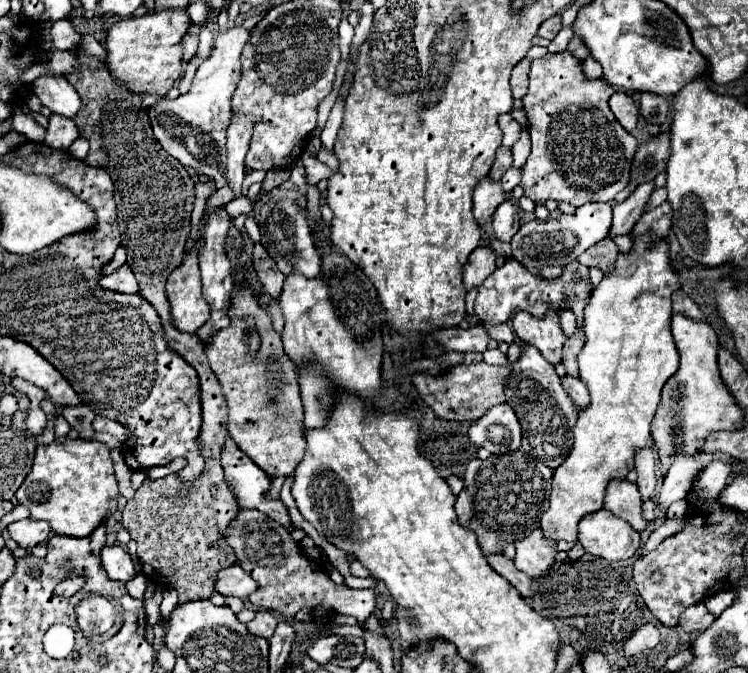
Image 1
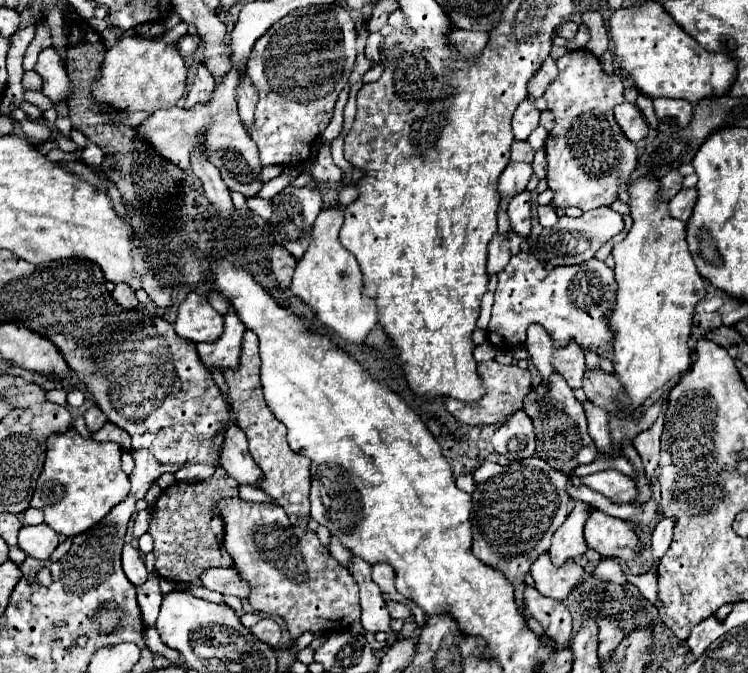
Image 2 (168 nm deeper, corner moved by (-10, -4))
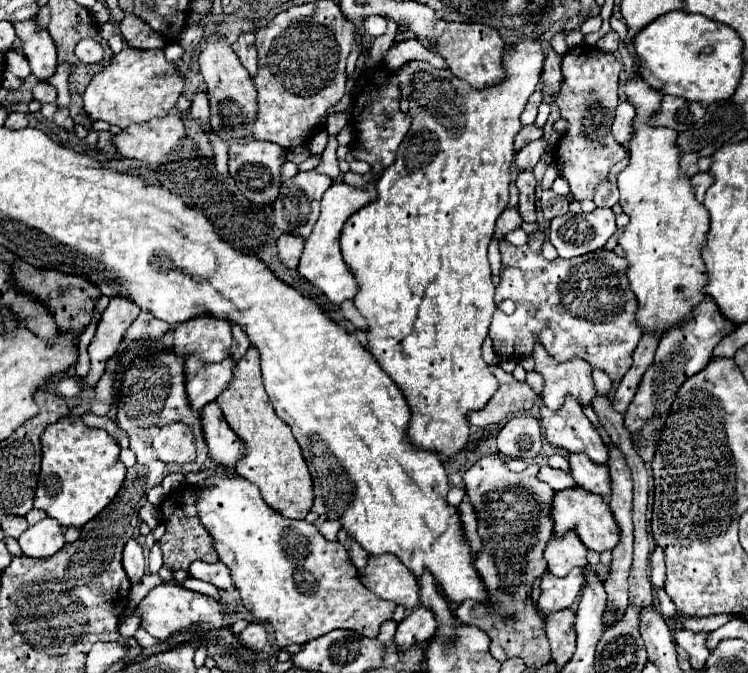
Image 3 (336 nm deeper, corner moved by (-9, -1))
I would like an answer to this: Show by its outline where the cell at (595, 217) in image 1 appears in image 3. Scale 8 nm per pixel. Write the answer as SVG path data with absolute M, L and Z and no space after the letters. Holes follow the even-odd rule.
M595 209L591 213L567 213L551 221L549 239L559 257L573 259L577 255L601 249L617 231L611 209Z

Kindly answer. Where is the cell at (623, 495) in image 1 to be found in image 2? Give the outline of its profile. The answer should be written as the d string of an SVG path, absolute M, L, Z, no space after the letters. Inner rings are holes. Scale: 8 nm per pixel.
M604 470L604 472L584 476L582 484L604 494L614 504L632 504L638 500L636 482L618 470Z

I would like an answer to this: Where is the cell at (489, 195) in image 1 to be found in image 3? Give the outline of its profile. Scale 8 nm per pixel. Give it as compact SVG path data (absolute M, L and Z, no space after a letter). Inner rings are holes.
M541 137L541 139L537 139L537 141L531 141L529 145L525 145L525 147L517 153L517 157L515 157L515 167L517 167L517 171L533 169L535 163L537 163L537 161L541 159L541 155L545 153L545 149L547 149L547 139L545 139L545 137Z

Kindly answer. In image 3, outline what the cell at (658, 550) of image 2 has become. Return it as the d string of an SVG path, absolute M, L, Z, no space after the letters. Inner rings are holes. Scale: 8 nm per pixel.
M655 549L651 555L651 583L657 589L665 585L665 561L663 561L663 553L659 549Z

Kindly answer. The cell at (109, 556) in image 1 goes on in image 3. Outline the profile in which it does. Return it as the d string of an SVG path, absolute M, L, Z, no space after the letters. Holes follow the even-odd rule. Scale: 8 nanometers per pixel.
M131 537L123 549L123 569L129 577L131 583L139 581L145 573L145 557L143 557L143 547Z

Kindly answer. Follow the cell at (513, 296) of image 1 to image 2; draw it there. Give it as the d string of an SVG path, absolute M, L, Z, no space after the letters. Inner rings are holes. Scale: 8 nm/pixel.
M520 252L518 256L512 256L508 266L498 274L488 340L498 350L510 350L526 342L526 328L536 322L548 330L556 346L562 346L572 338L582 348L590 348L606 358L612 358L612 336L608 334L606 318L612 312L614 294L614 270L596 258L576 266L546 270L534 254Z

